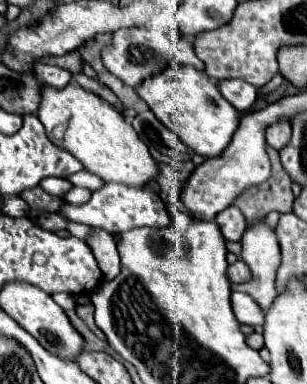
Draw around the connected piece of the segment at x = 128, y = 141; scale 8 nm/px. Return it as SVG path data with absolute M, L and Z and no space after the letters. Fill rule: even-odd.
M68 85L60 91L44 87L42 101L38 109L38 119L42 121L50 141L72 153L86 171L96 173L108 183L122 183L130 187L148 187L158 175L160 167L152 159L148 147L138 139L138 133L124 121L118 109L78 85ZM60 125L62 141L56 141L52 129Z

